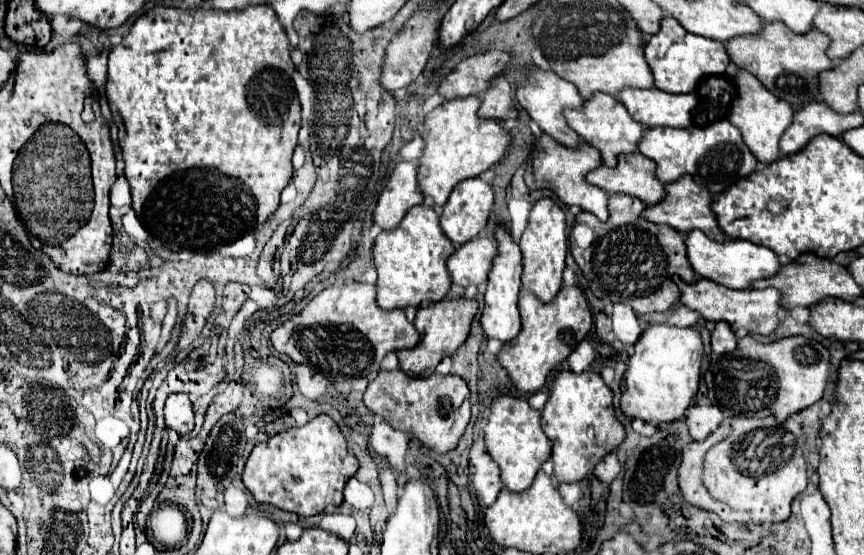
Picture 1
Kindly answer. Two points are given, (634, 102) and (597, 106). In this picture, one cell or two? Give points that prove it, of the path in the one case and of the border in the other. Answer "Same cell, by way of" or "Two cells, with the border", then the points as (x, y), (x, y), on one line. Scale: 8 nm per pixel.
Two cells, with the border (618, 97), (618, 99), (625, 105), (625, 108), (629, 111), (629, 114), (633, 116), (633, 118), (637, 120), (638, 123), (644, 124), (647, 129)

